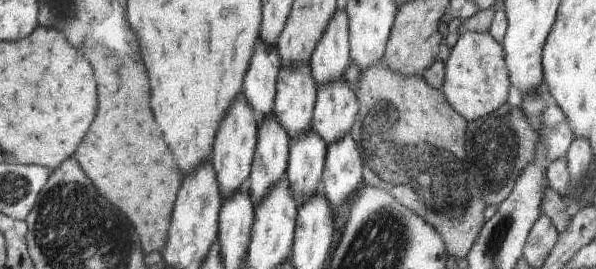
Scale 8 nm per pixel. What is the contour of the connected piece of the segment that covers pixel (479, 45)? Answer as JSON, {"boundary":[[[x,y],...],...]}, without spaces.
{"boundary":[[[488,32],[460,34],[445,61],[445,78],[441,91],[449,104],[469,122],[485,117],[493,110],[508,103],[509,88],[512,86],[510,72],[505,60],[504,46]]]}

